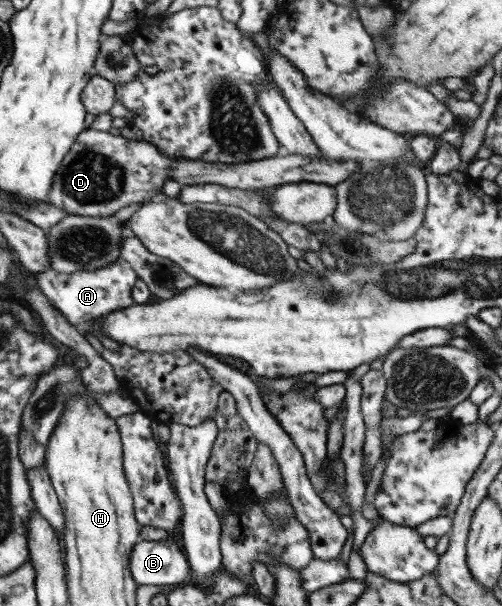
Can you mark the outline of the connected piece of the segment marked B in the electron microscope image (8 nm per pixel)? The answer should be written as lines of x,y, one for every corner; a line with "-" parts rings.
140,540
132,547
128,568
138,585
181,585
191,567
174,540

